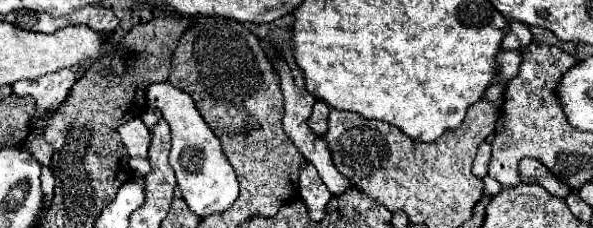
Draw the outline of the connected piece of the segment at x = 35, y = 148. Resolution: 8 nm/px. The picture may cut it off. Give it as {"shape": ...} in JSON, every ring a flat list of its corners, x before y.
{"shape":[[33,130,26,141,27,148,34,157,42,164,51,167,52,147,46,142,43,132]]}

